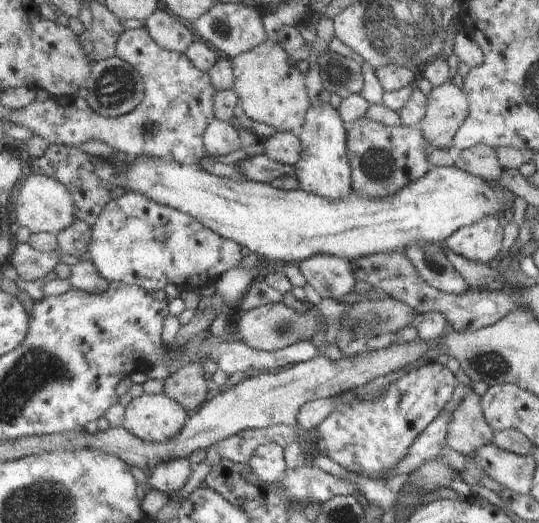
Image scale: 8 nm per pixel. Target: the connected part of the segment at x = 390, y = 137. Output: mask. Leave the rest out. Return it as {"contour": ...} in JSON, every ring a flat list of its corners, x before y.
{"contour":[[360,118,349,123,345,133,350,189,365,198,382,198,417,180,431,167,425,157,429,143,416,128,387,126]]}

